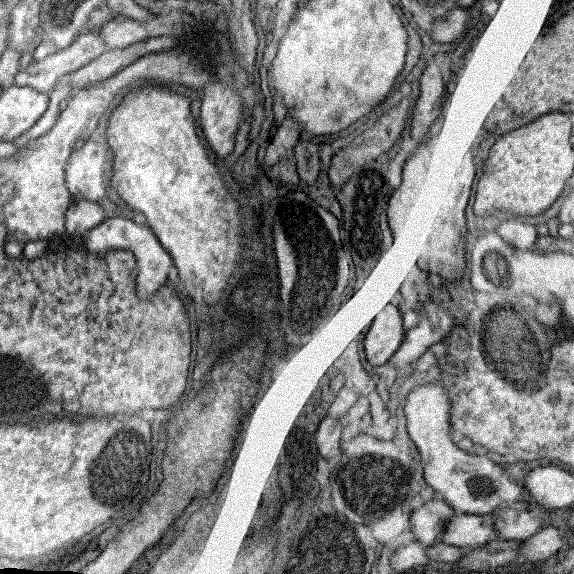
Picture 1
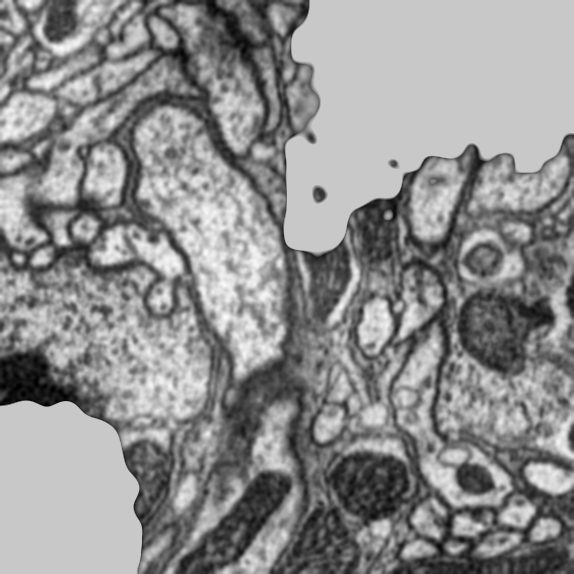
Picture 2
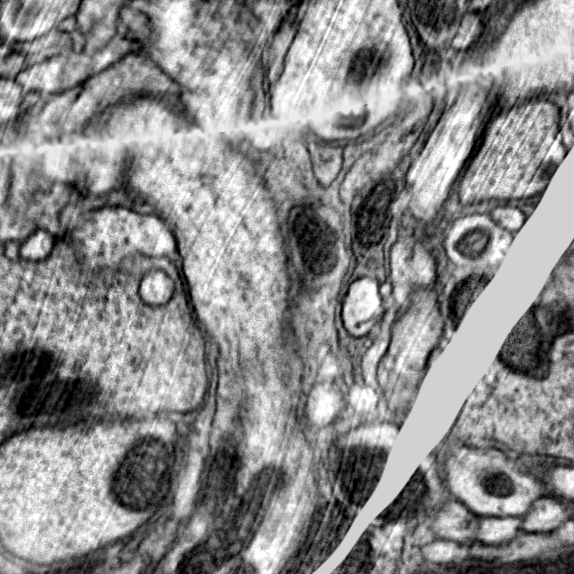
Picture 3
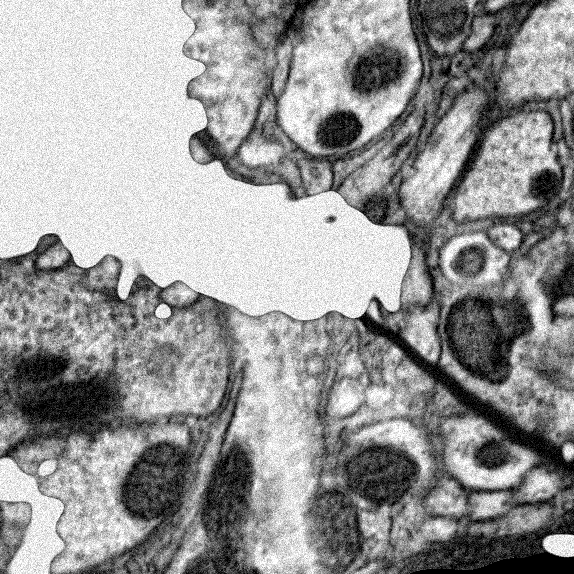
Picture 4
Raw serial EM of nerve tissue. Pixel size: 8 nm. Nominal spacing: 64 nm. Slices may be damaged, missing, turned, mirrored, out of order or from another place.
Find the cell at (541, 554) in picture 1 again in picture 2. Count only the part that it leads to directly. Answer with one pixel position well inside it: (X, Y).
(545, 528)

